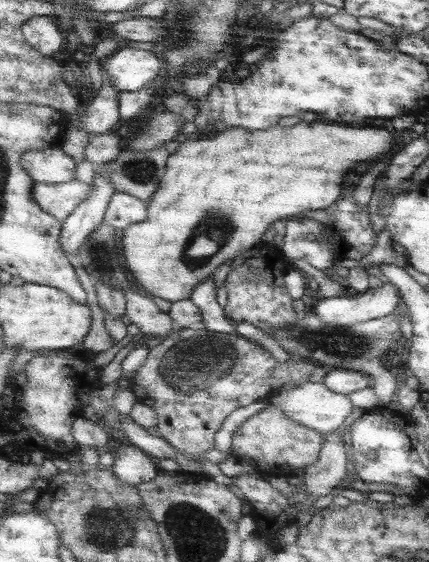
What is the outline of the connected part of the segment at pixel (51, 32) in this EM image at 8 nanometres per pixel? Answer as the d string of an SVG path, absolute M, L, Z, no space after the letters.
M35 16L22 27L23 35L37 51L52 56L63 47L65 33L55 23L54 16Z

